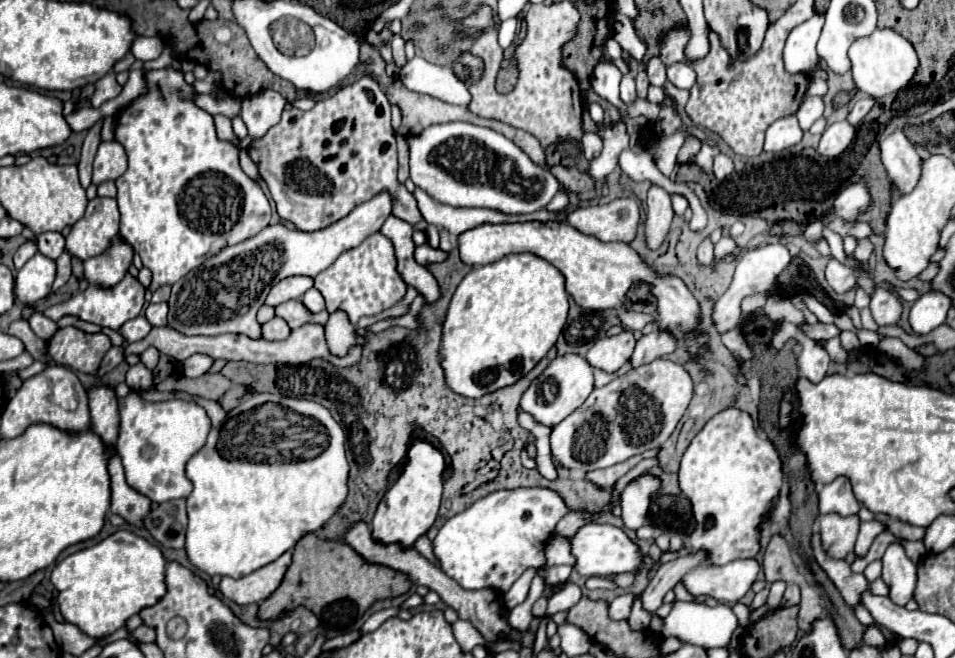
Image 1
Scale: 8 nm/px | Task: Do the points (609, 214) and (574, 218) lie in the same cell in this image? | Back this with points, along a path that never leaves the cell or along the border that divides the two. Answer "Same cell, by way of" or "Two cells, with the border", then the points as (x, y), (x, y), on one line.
Same cell, by way of (591, 215)

